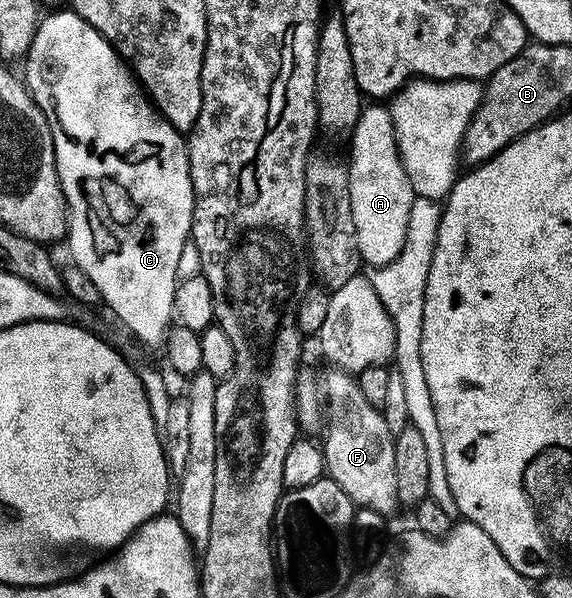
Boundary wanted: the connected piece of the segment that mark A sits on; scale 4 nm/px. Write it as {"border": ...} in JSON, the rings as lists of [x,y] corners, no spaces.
{"border":[[[385,106],[373,107],[377,108],[362,107],[359,122],[351,133],[353,161],[347,164],[355,238],[359,238],[361,259],[370,269],[381,268],[399,258],[407,238],[407,224],[414,198],[413,187],[397,149],[397,135],[393,132],[389,109]]]}

